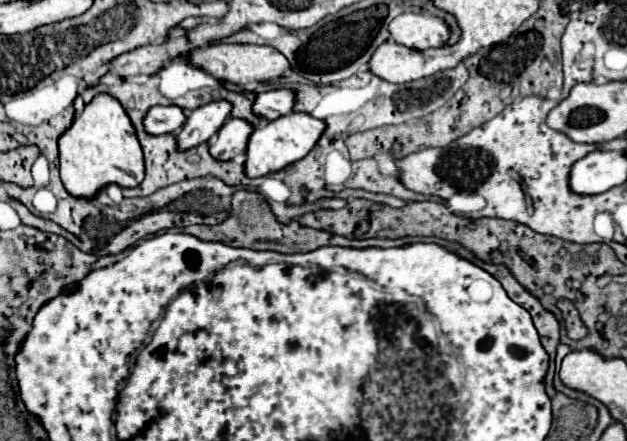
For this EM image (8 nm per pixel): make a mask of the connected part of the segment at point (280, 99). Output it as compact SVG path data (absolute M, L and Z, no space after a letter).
M280 88L280 90L256 94L254 104L252 104L252 112L260 118L276 120L284 114L290 114L292 106L294 106L294 92L286 90L286 88Z

